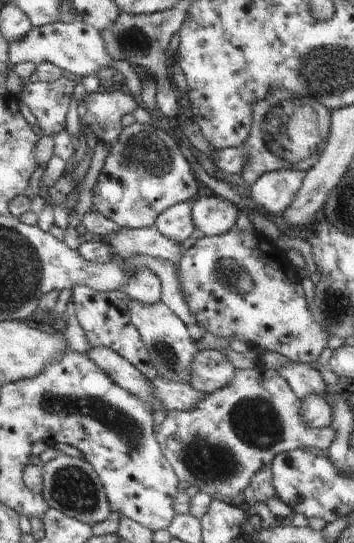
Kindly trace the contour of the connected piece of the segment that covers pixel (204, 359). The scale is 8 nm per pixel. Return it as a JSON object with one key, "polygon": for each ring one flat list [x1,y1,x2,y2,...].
{"polygon":[[201,350,193,364,193,380,191,386,199,388,207,396,225,388,235,376,233,364,219,350]]}

